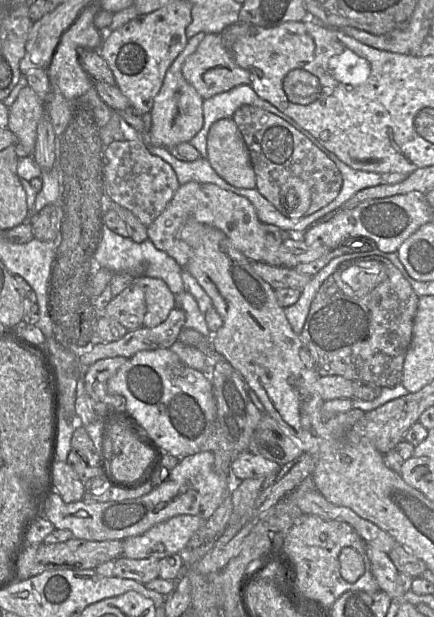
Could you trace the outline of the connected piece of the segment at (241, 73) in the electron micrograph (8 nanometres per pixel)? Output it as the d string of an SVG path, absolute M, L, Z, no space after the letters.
M206 33L196 50L185 60L182 74L203 99L226 92L238 85L251 83L250 72L236 64L223 46L220 33Z

